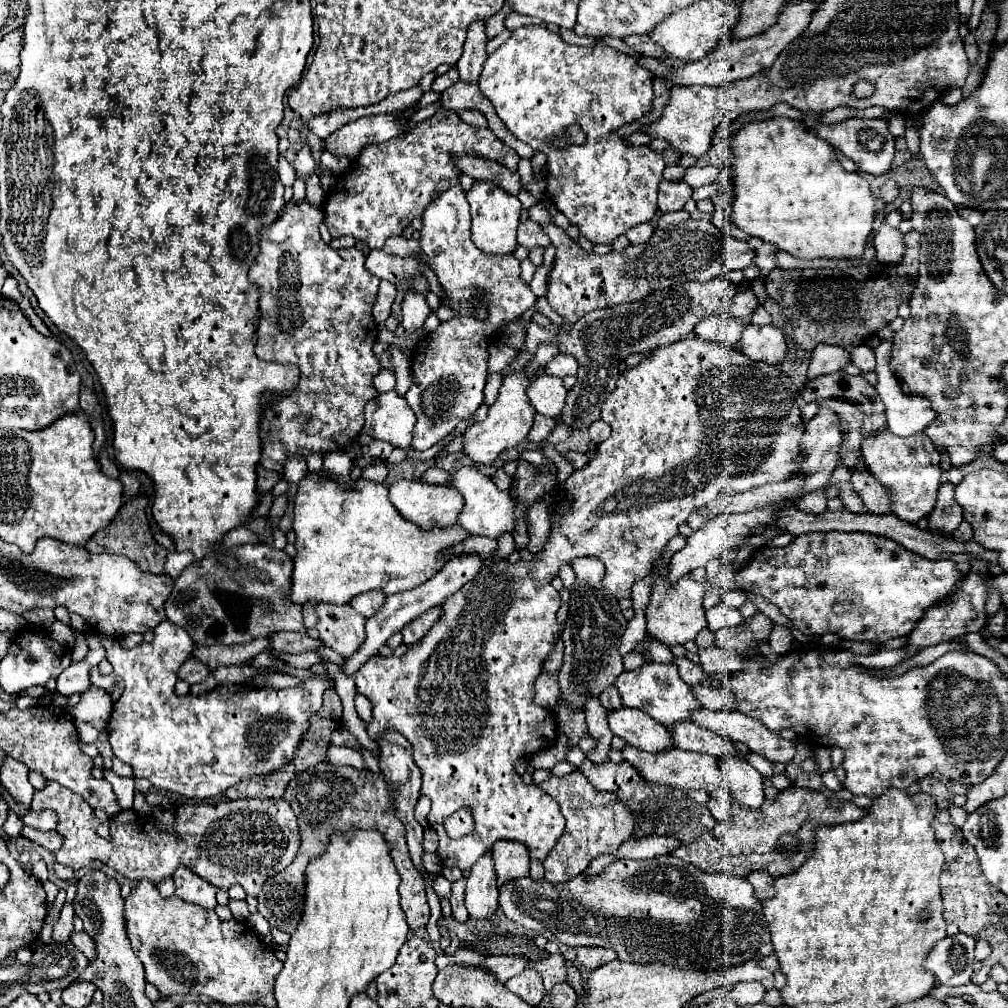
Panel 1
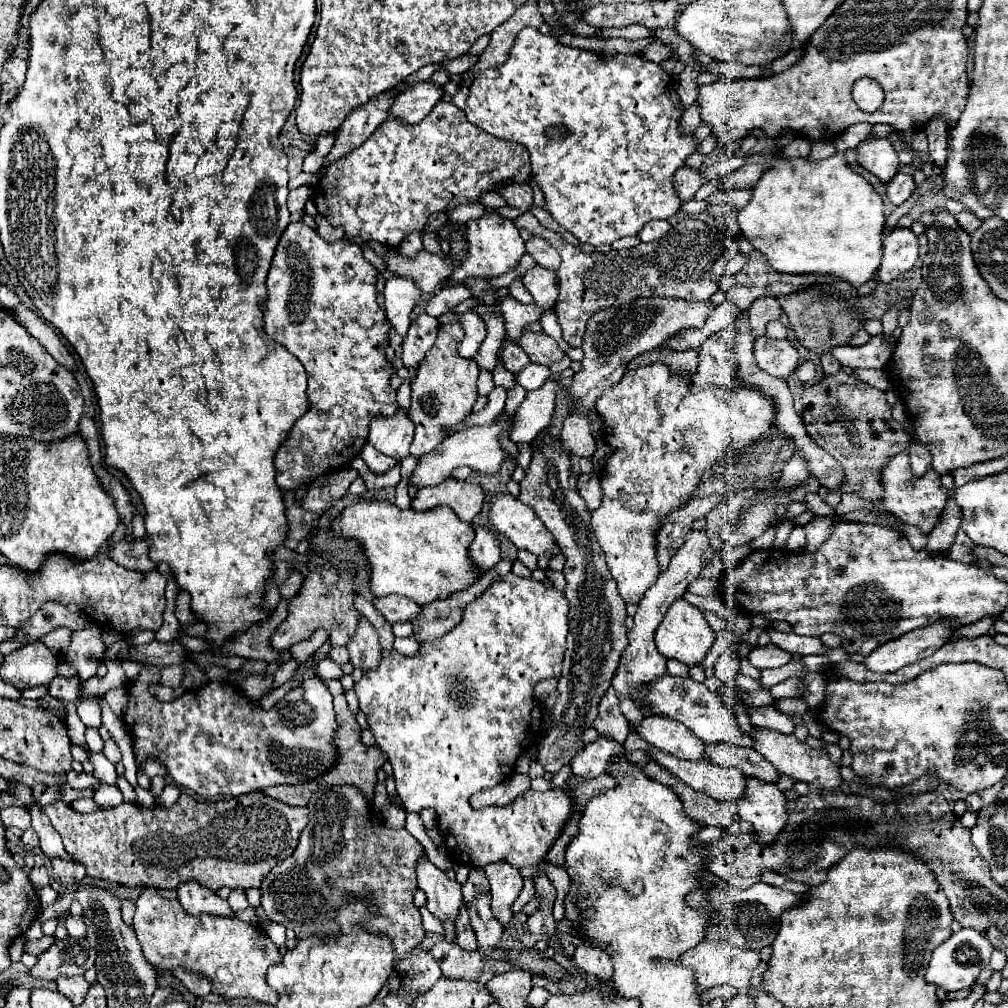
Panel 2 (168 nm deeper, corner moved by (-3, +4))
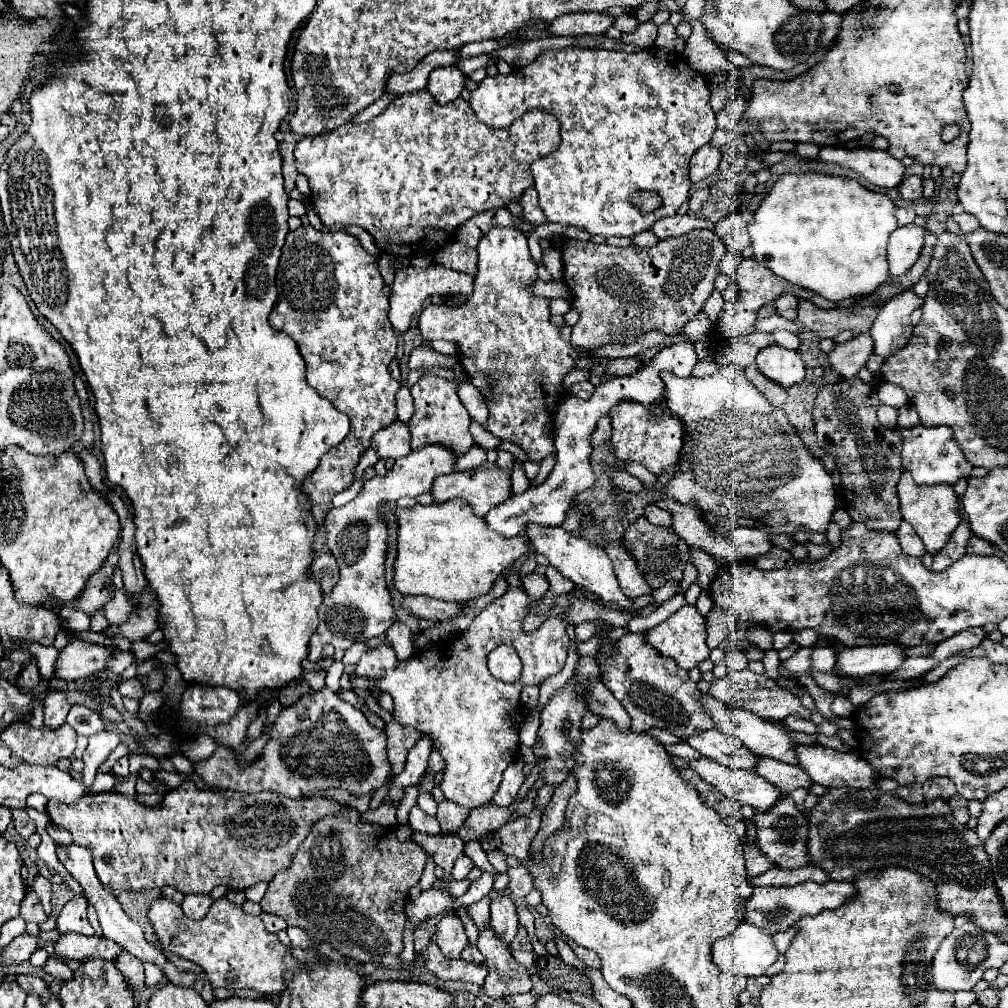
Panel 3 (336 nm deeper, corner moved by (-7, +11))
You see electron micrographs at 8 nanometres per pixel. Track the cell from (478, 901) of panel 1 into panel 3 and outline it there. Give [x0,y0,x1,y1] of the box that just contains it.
[477,926,531,998]

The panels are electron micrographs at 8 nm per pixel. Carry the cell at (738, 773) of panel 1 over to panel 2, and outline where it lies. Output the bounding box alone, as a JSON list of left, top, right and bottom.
[737,777,787,843]

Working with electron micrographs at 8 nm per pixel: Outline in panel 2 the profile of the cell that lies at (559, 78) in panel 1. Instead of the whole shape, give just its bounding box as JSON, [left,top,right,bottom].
[465,27,697,247]

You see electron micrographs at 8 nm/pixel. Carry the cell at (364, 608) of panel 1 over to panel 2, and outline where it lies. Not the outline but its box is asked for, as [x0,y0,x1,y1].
[375,595,419,623]

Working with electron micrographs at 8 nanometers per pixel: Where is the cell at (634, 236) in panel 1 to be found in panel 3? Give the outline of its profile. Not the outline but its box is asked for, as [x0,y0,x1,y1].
[653,214,713,240]

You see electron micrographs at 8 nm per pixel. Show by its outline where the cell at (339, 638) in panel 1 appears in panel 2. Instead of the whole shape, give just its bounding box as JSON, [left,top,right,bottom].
[347,617,383,669]

